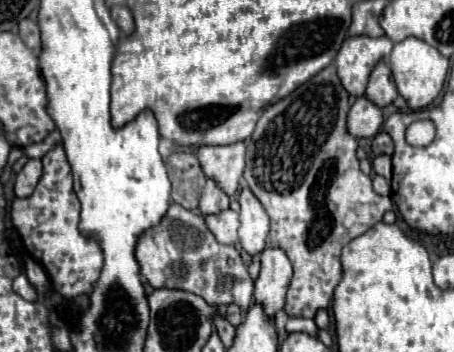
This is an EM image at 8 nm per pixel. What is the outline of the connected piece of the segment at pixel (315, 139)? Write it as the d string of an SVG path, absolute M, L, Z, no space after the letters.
M328 65L320 75L300 85L282 101L270 105L262 113L252 137L246 141L244 181L270 217L270 247L286 251L294 267L294 279L284 309L294 317L314 317L318 309L330 305L332 293L340 283L340 249L382 221L382 215L392 209L392 199L374 193L370 177L358 167L358 143L346 131L346 115L350 109L348 97L350 95L336 75L336 67Z

